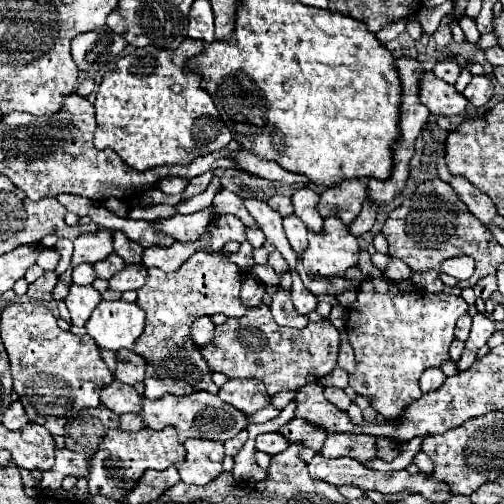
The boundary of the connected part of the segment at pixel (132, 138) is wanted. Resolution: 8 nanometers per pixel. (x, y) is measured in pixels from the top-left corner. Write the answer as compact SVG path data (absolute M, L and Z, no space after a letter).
M155 46L135 48L131 54L121 58L115 68L103 76L97 90L95 148L113 148L119 158L135 170L149 170L161 164L191 164L199 156L225 148L233 140L233 134L227 130L227 126L223 126L211 96L199 86L201 78L193 72L183 72L185 62L187 52L159 50Z

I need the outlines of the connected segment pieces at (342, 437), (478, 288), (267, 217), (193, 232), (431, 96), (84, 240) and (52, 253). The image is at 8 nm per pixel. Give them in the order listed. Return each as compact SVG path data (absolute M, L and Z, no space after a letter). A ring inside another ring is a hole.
M329 434L323 446L325 458L349 456L357 462L367 462L375 458L375 436L369 434Z
M491 275L485 276L485 278L481 278L481 280L473 286L473 290L475 290L475 294L477 294L479 298L487 300L489 296L493 296L493 292L497 292L497 278Z
M243 198L242 201L251 216L255 218L257 226L263 232L267 232L267 242L271 242L279 252L283 252L283 258L289 262L289 268L295 268L297 266L297 254L291 250L291 246L285 238L279 212L275 212L267 202L261 202L256 198Z
M209 206L209 208L195 212L195 214L189 214L189 216L175 214L173 218L155 220L153 226L155 226L155 230L173 236L179 242L195 242L201 238L203 230L211 222L211 214L213 214L213 208Z
M423 72L419 78L419 100L435 116L459 116L467 110L467 98L455 92L455 86L435 78L433 72Z
M97 230L95 234L83 234L75 240L73 266L81 262L95 264L113 252L113 234L109 230Z
M43 248L39 258L37 258L37 264L43 268L43 270L53 270L57 266L57 262L60 260L60 253L55 248Z

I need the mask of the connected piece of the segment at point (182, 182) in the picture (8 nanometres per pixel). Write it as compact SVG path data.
M163 178L163 182L159 184L159 190L163 192L163 194L181 194L185 188L187 188L187 184L189 184L189 180L185 180L185 178Z

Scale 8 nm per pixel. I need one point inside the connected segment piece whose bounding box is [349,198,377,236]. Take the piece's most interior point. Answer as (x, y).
(364, 222)

